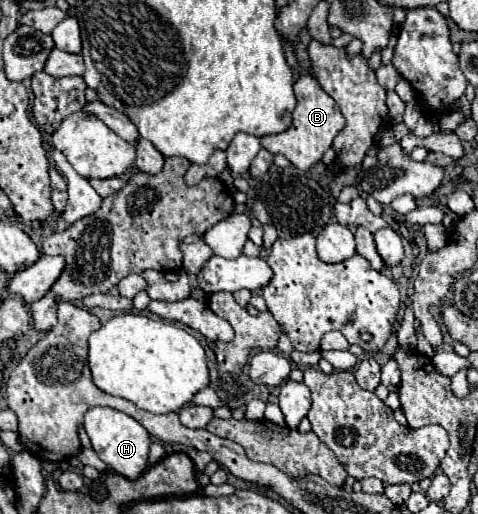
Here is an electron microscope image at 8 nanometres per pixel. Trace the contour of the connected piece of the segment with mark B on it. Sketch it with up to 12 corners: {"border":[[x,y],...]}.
{"border":[[316,79],[294,83],[292,127],[262,147],[308,171],[344,127]]}

